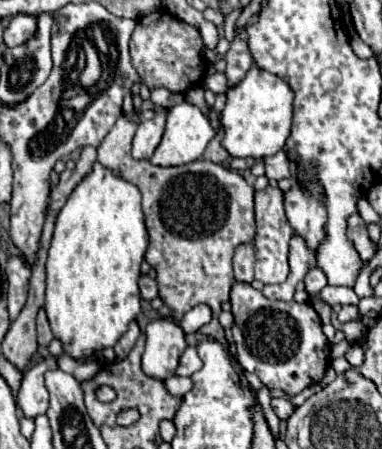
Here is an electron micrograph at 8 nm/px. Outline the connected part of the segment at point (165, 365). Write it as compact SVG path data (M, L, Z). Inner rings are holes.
M158 319L146 327L142 371L152 379L168 379L176 373L178 359L186 349L184 331L172 319Z

